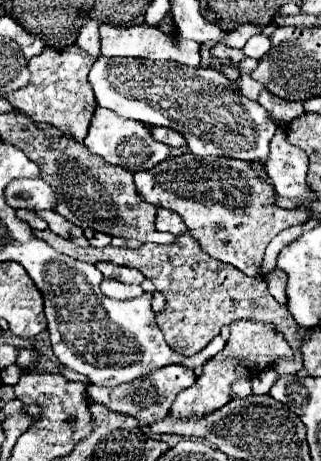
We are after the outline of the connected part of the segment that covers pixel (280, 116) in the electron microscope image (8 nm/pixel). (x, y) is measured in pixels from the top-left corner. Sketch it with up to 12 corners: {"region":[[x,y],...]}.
{"region":[[260,92],[260,102],[282,126],[304,114],[302,102]]}

